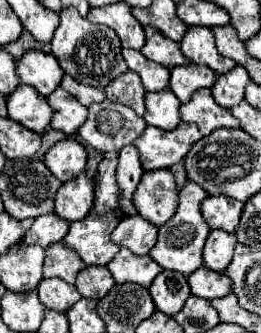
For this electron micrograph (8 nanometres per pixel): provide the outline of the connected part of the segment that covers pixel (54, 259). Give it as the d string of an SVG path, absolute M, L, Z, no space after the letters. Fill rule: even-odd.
M55 242L47 246L43 276L45 278L61 278L65 282L75 282L79 270L83 270L83 260L77 256L73 248L63 242Z

